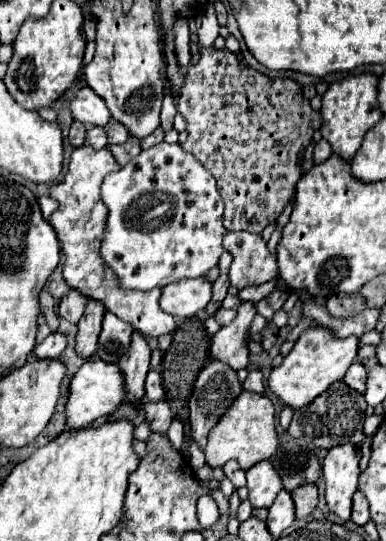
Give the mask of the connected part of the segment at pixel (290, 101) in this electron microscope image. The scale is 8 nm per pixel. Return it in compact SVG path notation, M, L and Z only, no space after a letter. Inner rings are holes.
M199 46L199 60L187 72L177 110L185 116L189 132L181 148L191 152L217 180L217 188L225 200L225 228L261 234L291 202L297 180L303 174L299 156L311 144L313 132L321 128L321 114L311 108L301 84L291 78L269 78L249 66L241 66L237 56L229 50Z

